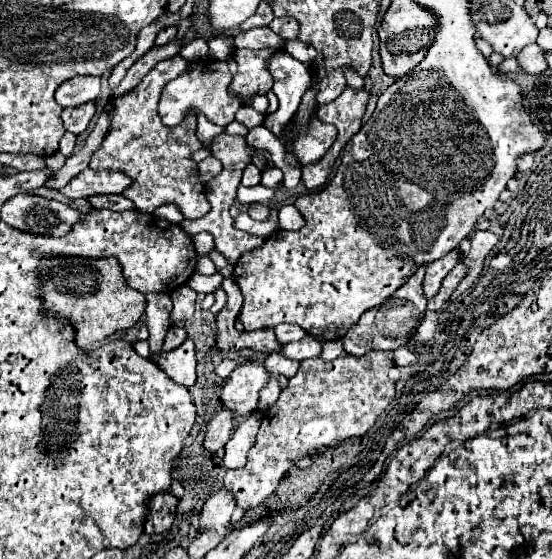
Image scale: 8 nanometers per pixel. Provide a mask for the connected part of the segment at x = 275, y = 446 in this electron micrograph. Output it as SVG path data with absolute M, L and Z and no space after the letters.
M368 351L362 357L342 355L330 363L304 359L278 401L264 413L258 439L248 451L246 467L226 471L224 475L224 485L236 495L238 507L246 511L260 505L299 459L310 457L324 447L334 447L344 439L362 437L396 395L394 383L388 377L392 367L394 355L386 351Z

